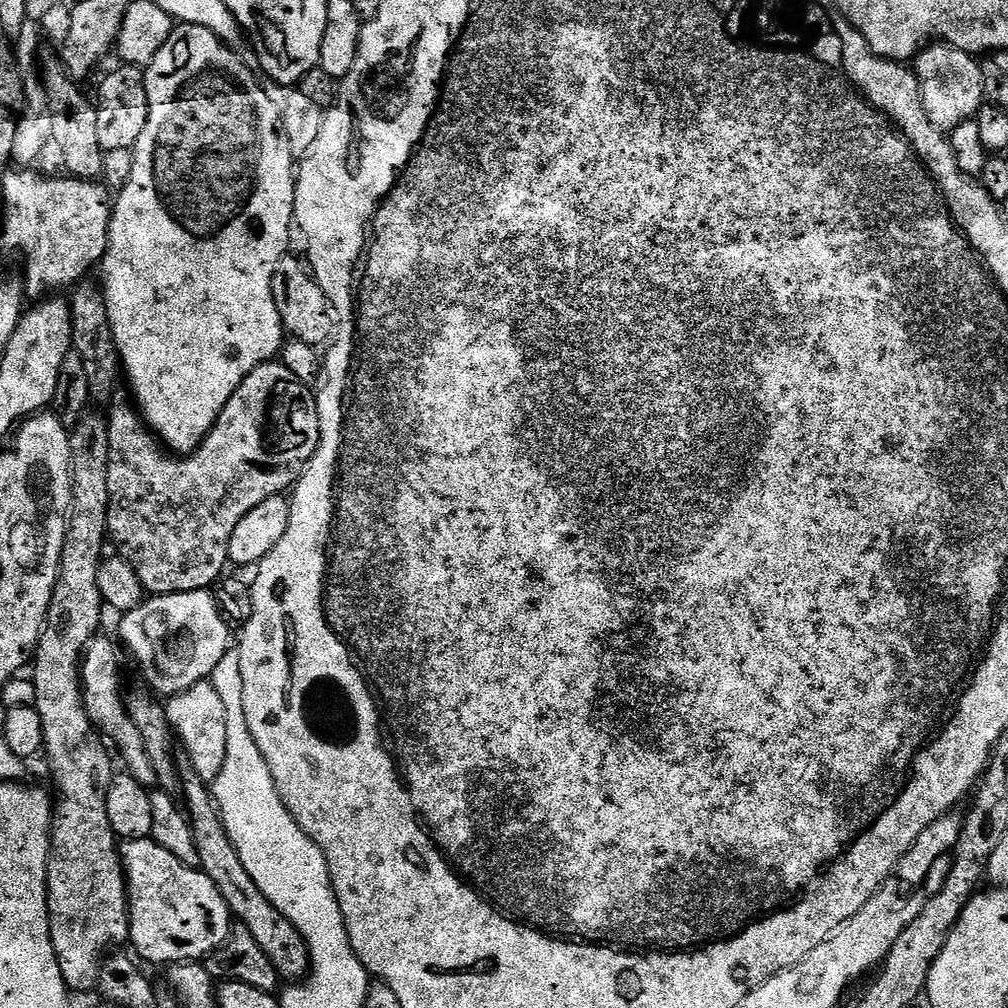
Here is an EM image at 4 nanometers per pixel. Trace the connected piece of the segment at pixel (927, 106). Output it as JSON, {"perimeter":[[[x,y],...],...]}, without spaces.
{"perimeter":[[[943,42],[925,46],[916,53],[914,71],[916,81],[920,84],[922,106],[926,110],[926,118],[930,118],[935,128],[957,128],[962,122],[973,119],[976,112],[986,103],[980,65],[981,61],[973,53],[964,52],[953,44]]]}

